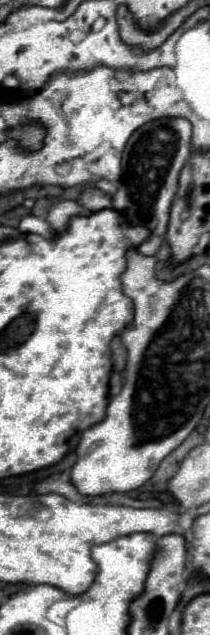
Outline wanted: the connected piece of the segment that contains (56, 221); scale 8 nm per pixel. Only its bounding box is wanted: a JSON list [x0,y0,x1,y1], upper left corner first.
[48,199,90,231]

